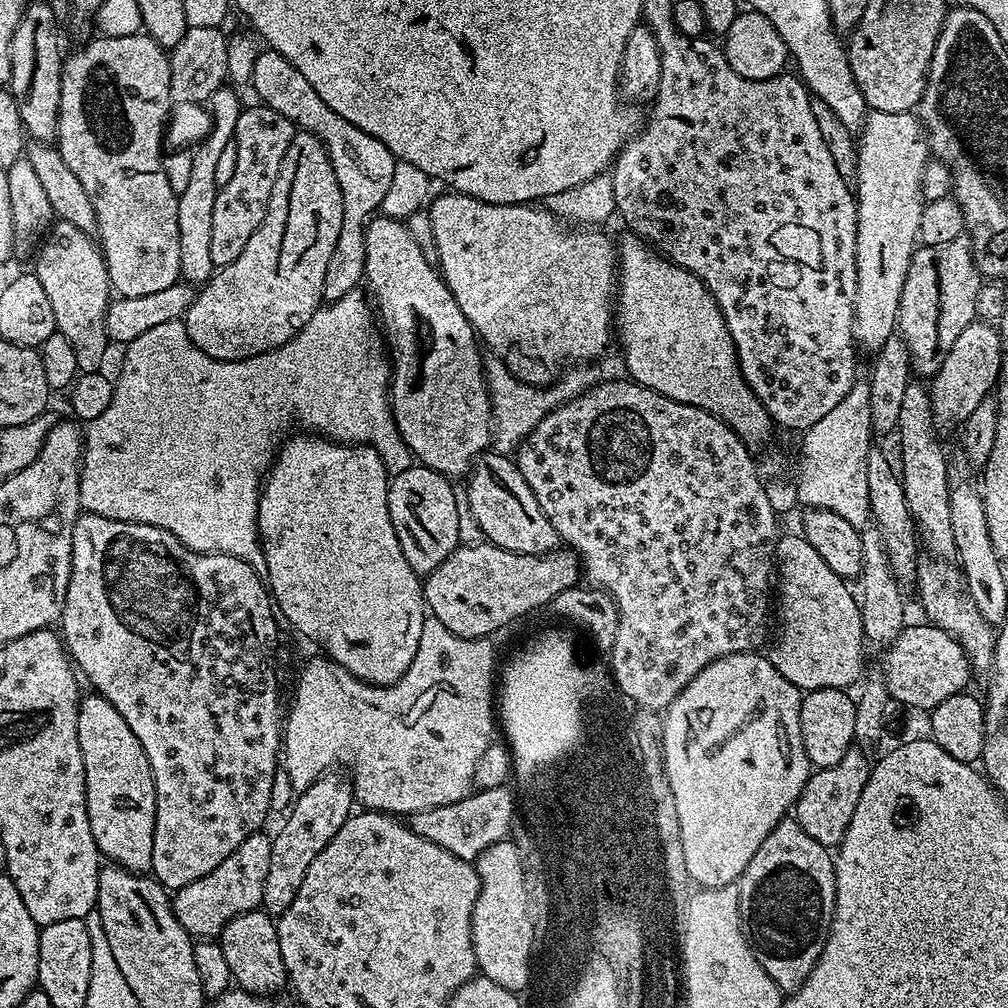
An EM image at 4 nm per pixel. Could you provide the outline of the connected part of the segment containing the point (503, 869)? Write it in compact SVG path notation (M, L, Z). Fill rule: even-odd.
M505 838L486 849L474 863L480 879L478 902L472 915L472 945L479 975L506 986L506 990L520 994L525 979L525 960L528 960L529 923L525 911L524 889L518 866L512 863L514 854L511 839Z

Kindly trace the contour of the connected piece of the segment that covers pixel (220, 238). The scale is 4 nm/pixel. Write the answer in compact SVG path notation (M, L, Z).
M263 102L253 105L253 108L245 107L238 118L234 137L238 162L234 165L234 175L226 186L216 189L214 227L210 237L210 262L216 270L234 262L234 258L242 254L246 242L250 242L250 234L258 230L274 190L282 158L286 158L286 150L298 131L296 125L278 114L278 110L270 110Z

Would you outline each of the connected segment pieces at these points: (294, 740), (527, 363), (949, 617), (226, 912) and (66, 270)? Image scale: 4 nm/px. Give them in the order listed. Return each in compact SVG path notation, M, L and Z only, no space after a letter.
M429 615L422 626L422 638L418 638L418 652L414 654L406 674L402 674L400 680L387 686L365 684L363 680L359 680L357 684L352 684L352 724L289 724L284 720L282 724L282 772L283 775L284 772L288 775L288 780L292 783L294 790L293 793L304 792L325 772L335 769L337 766L343 766L350 773L355 799L359 803L361 800L364 803L361 805L373 812L411 814L430 810L434 806L446 806L464 799L473 791L478 760L482 758L482 754L486 754L488 745L494 740L492 724L494 728L494 685L498 680L498 660L496 664L496 652L492 649L492 642L488 638L479 640L462 638L458 634L446 630L446 626L442 622L438 622L436 616Z
M448 190L445 196L431 201L428 212L428 224L432 227L432 244L436 247L435 259L438 261L438 271L444 277L444 284L454 294L454 302L466 314L477 337L485 345L493 348L495 355L503 359L509 370L524 384L533 386L553 385L573 366L584 366L596 360L608 348L608 343L614 340L614 297L618 292L618 248L606 233L592 226L569 226L547 207L532 204L491 204L482 202L473 196L464 196L461 192Z
M932 558L929 561L929 564L919 565L914 581L914 586L920 590L920 604L928 615L925 616L927 623L946 630L946 634L953 636L962 646L969 664L977 673L991 673L996 653L997 629L990 622L986 622L986 618L982 618L982 614L978 612L978 606L968 596L960 570L953 563L940 558Z
M261 830L250 834L222 866L210 870L206 878L190 882L190 886L175 889L171 897L172 912L178 922L193 938L216 938L228 925L228 921L238 918L238 914L257 911L263 905L262 886L266 886L266 870L270 870L270 850L272 836Z
M56 220L39 245L35 260L34 274L50 298L56 331L63 334L70 346L74 346L74 358L78 358L81 373L97 371L110 349L106 334L110 281L103 251L89 233L78 230L78 226L70 226L70 222L65 220Z

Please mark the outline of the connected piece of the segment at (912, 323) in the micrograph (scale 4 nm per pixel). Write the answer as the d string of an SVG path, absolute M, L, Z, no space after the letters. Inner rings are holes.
M911 256L910 267L903 283L902 298L899 300L899 318L897 320L898 334L907 344L912 354L912 368L915 375L925 378L934 376L941 366L943 355L938 350L940 346L939 320L939 278L936 260L932 256Z

